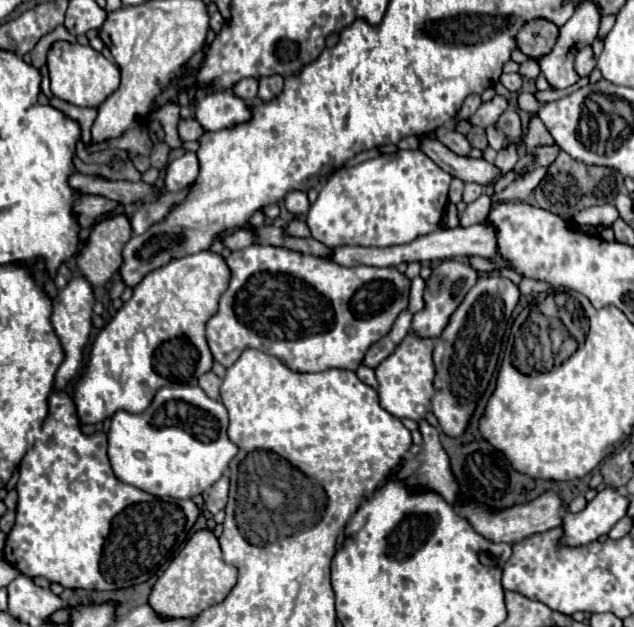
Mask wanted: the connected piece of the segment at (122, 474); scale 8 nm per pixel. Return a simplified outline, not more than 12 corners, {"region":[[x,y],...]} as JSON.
{"region":[[198,385],[116,411],[118,481],[192,499],[238,453]]}

